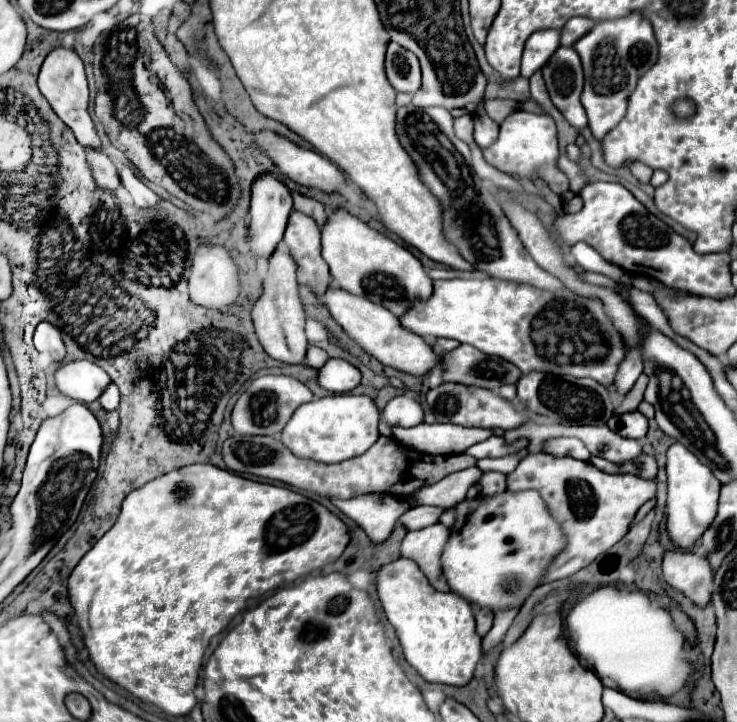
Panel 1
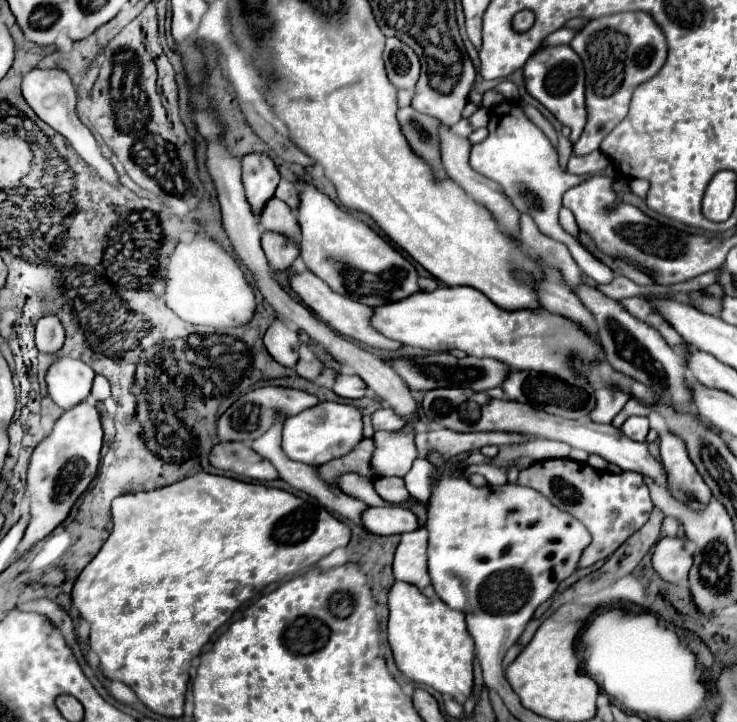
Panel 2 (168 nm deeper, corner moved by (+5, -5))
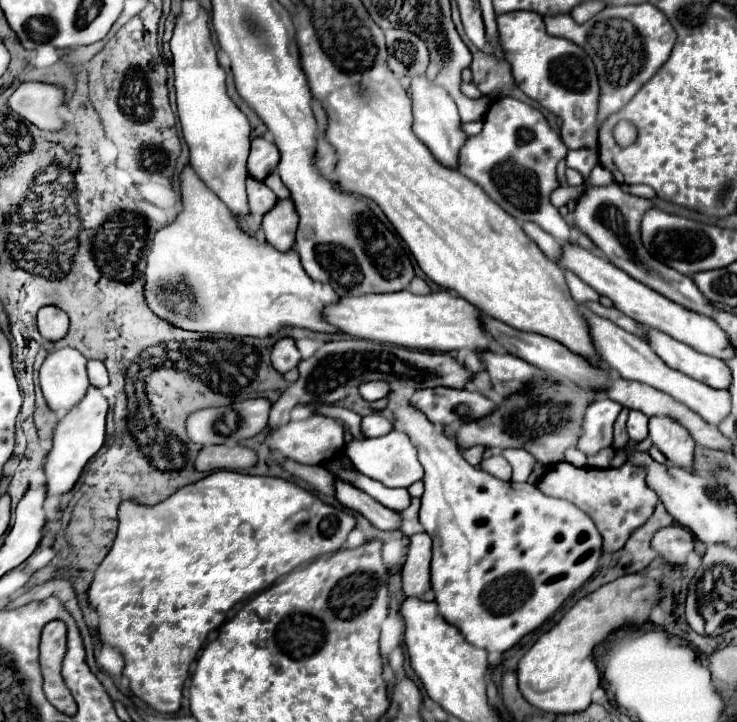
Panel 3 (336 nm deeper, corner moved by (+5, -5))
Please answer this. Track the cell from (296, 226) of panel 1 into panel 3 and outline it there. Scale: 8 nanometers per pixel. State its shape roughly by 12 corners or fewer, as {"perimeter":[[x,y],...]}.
{"perimeter":[[246,180],[250,210],[266,214],[278,200],[264,182]]}

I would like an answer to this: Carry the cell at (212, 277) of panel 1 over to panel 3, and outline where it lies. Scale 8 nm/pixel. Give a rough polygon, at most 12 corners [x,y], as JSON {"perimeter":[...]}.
{"perimeter":[[194,174],[144,298],[182,330],[336,332],[338,294]]}

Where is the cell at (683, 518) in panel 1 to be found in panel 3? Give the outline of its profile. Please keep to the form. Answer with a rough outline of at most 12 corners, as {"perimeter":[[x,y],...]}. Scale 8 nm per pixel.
{"perimeter":[[670,416],[648,420],[648,438],[672,464],[692,470],[696,444]]}

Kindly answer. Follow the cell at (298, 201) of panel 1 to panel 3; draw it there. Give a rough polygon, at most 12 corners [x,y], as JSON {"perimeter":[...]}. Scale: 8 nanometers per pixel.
{"perimeter":[[278,172],[266,176],[264,182],[278,198],[290,198]]}

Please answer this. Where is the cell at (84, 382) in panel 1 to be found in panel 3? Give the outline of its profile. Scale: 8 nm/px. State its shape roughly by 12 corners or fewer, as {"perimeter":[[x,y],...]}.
{"perimeter":[[74,348],[40,366],[42,396],[58,414],[88,386],[86,358]]}

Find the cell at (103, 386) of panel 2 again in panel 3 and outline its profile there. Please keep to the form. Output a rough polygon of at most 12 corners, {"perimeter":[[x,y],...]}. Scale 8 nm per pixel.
{"perimeter":[[88,360],[88,378],[96,388],[108,384],[108,372],[100,360]]}

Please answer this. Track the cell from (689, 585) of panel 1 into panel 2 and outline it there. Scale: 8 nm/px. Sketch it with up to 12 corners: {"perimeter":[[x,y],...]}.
{"perimeter":[[662,538],[652,566],[664,582],[688,578],[692,556],[680,538]]}

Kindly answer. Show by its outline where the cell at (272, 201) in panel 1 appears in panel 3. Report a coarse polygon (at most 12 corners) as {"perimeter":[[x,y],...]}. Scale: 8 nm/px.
{"perimeter":[[252,140],[248,172],[264,180],[280,162],[276,144]]}

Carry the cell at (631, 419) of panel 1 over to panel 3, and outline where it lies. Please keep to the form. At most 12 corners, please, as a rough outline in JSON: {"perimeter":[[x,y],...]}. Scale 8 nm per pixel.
{"perimeter":[[630,410],[628,434],[632,442],[648,436],[648,416]]}

